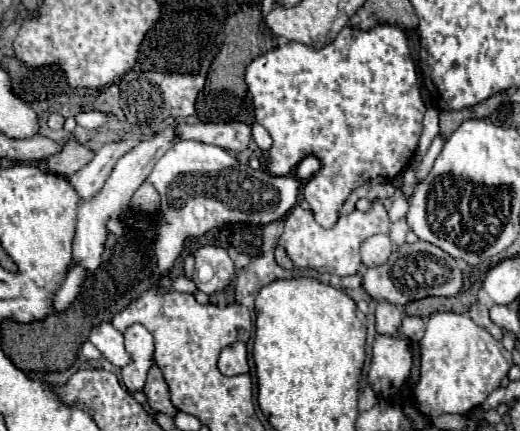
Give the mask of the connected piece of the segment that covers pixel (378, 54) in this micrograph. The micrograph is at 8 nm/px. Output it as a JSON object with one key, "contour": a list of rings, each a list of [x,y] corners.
{"contour":[[[378,25],[370,31],[362,31],[362,29],[354,29],[354,27],[344,27],[340,31],[340,35],[324,49],[312,49],[306,47],[302,43],[286,43],[284,47],[278,47],[274,51],[268,51],[260,57],[256,57],[248,69],[246,69],[246,83],[248,83],[248,91],[252,95],[254,107],[256,107],[256,121],[270,133],[272,137],[272,149],[270,149],[270,159],[266,165],[266,171],[270,175],[290,175],[294,171],[294,167],[308,155],[318,157],[320,161],[320,171],[310,177],[310,181],[304,187],[304,197],[310,203],[312,211],[314,211],[314,219],[322,225],[322,227],[332,227],[338,221],[338,211],[344,205],[346,197],[350,195],[352,189],[364,185],[364,183],[388,183],[392,181],[400,171],[406,169],[406,165],[410,163],[410,159],[416,153],[416,145],[422,133],[422,119],[426,113],[426,105],[422,103],[420,97],[420,89],[418,89],[418,75],[416,75],[416,65],[410,59],[410,49],[408,49],[408,39],[404,35],[404,31],[400,27],[394,25]]]}

